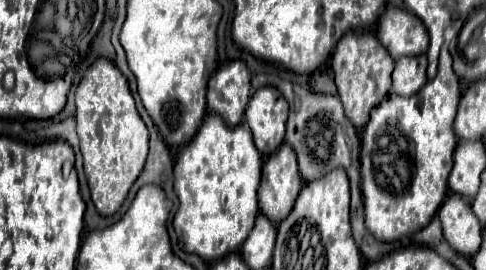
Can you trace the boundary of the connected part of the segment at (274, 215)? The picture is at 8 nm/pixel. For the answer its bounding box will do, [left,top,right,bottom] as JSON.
[257,144,303,224]

